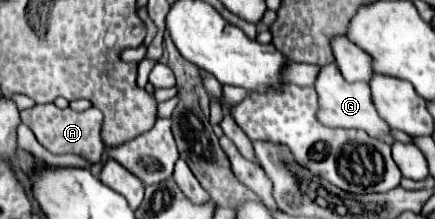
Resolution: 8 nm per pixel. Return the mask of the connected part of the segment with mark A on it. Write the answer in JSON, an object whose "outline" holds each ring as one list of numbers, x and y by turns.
{"outline":[[42,104,20,112,20,118,34,132,36,140,52,154,82,154,82,156,102,156,102,112,96,108,88,108,84,112,76,112,72,108,60,110,56,104]]}

